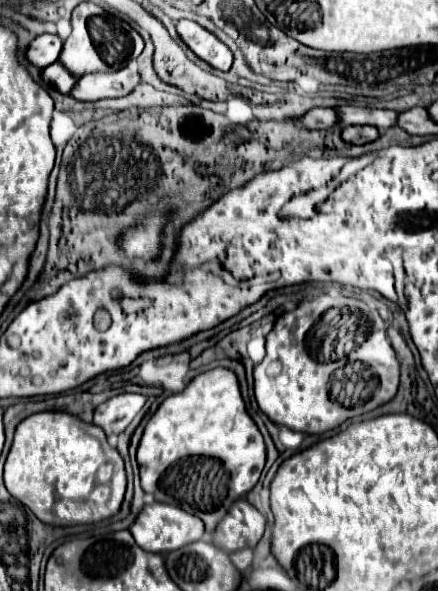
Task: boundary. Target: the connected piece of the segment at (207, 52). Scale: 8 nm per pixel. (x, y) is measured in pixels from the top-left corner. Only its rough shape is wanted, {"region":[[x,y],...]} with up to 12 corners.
{"region":[[179,20],[183,42],[207,64],[227,72],[233,52],[193,20]]}

